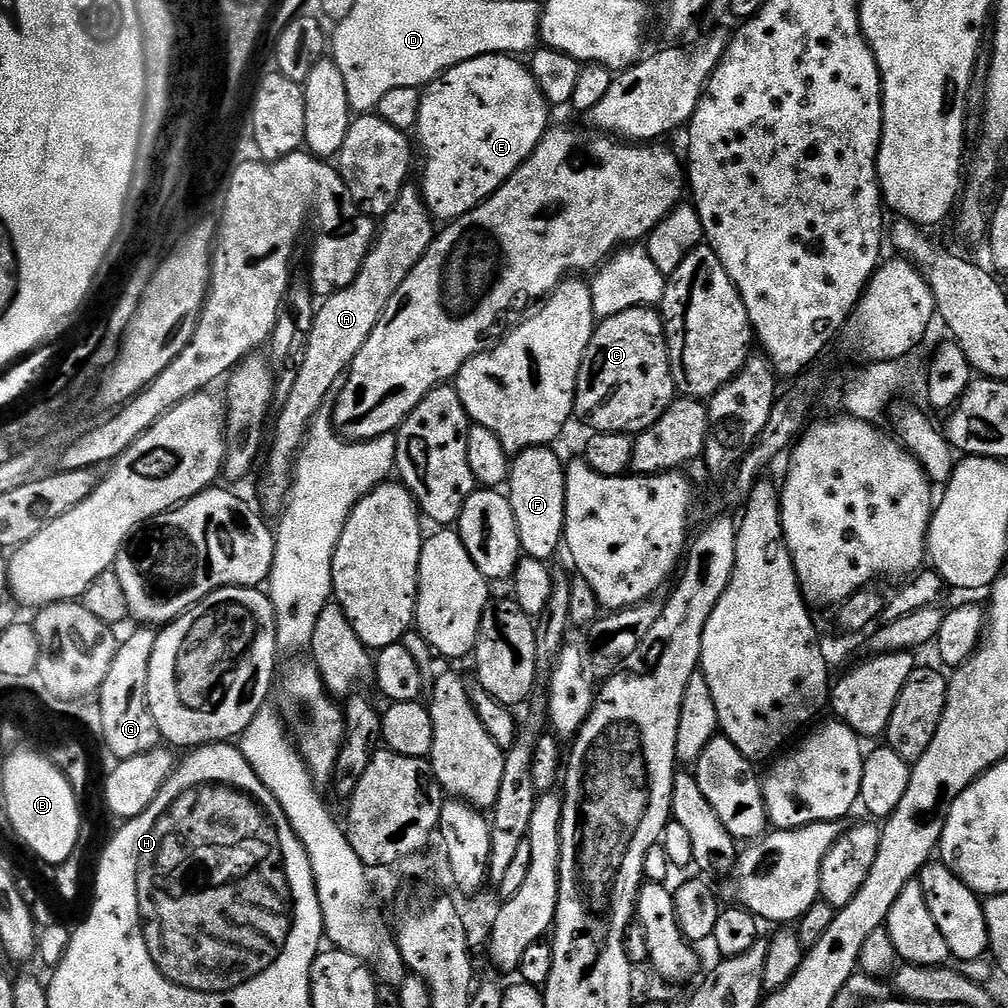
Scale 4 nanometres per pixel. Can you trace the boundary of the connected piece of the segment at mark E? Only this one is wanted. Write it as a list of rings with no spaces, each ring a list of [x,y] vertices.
[[[512,54],[479,56],[446,70],[423,89],[414,129],[418,156],[424,159],[424,173],[418,179],[418,187],[437,221],[451,222],[465,216],[494,195],[530,158],[550,127],[548,99],[532,77],[531,67],[519,64],[516,59]]]

